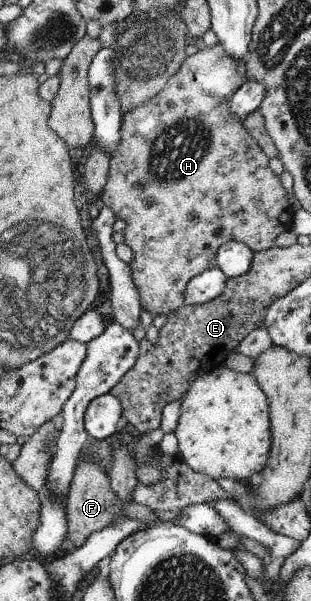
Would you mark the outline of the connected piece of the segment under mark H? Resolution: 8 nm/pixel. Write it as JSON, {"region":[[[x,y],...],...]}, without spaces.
{"region":[[[221,43],[213,47],[200,46],[200,50],[191,55],[179,69],[178,74],[173,75],[170,83],[159,95],[149,99],[147,103],[138,105],[133,111],[124,113],[121,121],[121,141],[117,149],[110,156],[108,168],[108,184],[105,185],[100,197],[100,205],[111,208],[117,219],[125,220],[126,227],[122,233],[125,236],[125,244],[133,250],[133,259],[129,263],[131,277],[140,297],[140,305],[143,310],[148,311],[153,318],[157,315],[173,317],[175,311],[185,306],[186,287],[203,271],[216,267],[218,251],[228,242],[239,241],[245,243],[254,253],[266,251],[274,247],[276,238],[283,232],[290,230],[293,220],[294,209],[289,205],[287,191],[283,189],[279,177],[269,169],[269,157],[259,148],[258,143],[247,133],[239,117],[231,115],[230,100],[235,91],[242,87],[246,75],[246,61],[239,61],[231,55],[227,55]]]}

